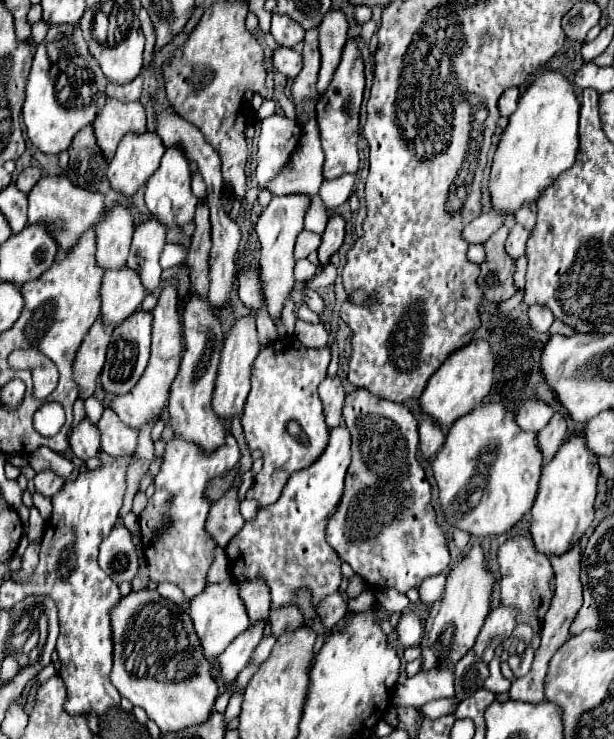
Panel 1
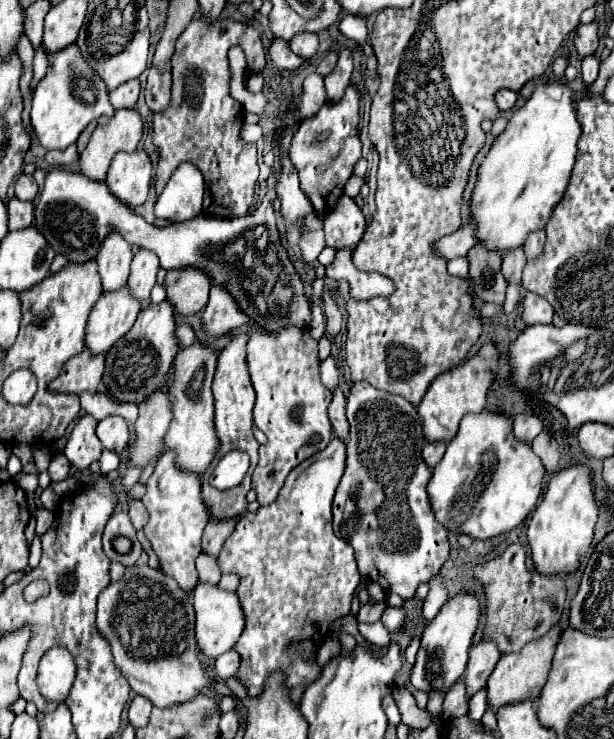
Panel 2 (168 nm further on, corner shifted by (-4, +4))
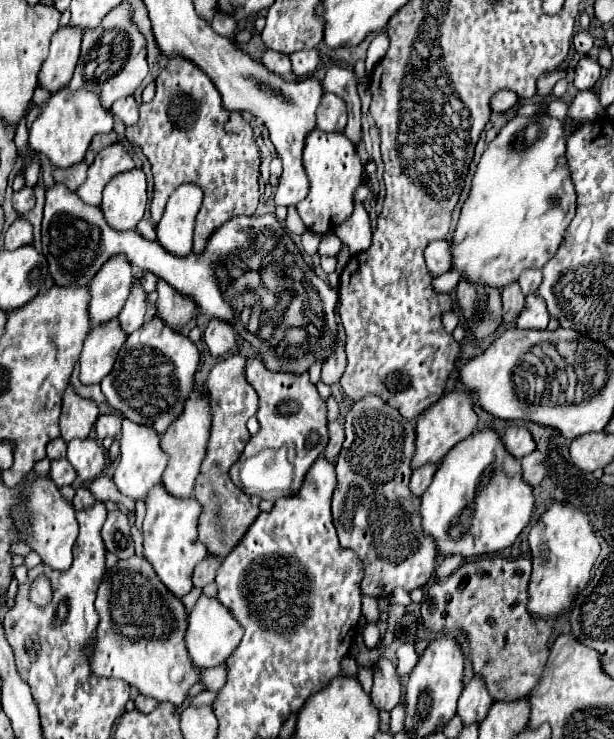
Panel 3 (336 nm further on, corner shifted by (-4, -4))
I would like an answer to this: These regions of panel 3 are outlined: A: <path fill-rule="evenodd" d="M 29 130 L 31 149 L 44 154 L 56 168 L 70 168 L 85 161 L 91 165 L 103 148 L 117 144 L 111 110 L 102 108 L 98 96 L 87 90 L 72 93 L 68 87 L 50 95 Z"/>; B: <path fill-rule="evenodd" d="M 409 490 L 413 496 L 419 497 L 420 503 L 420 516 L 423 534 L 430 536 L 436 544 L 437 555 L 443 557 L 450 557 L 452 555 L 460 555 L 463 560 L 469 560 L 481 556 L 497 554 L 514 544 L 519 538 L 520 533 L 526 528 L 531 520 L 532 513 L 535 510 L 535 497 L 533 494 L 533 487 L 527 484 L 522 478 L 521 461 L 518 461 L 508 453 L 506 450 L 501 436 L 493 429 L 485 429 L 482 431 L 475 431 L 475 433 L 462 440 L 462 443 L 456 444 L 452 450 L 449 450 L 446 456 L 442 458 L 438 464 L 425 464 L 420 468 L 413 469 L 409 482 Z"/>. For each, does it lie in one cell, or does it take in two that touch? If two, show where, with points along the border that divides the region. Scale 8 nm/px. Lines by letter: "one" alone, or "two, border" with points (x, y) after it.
A: two, border (112, 131), (98, 133), (91, 140), (84, 155), (85, 160)
B: two, border (437, 464), (431, 482), (420, 497)

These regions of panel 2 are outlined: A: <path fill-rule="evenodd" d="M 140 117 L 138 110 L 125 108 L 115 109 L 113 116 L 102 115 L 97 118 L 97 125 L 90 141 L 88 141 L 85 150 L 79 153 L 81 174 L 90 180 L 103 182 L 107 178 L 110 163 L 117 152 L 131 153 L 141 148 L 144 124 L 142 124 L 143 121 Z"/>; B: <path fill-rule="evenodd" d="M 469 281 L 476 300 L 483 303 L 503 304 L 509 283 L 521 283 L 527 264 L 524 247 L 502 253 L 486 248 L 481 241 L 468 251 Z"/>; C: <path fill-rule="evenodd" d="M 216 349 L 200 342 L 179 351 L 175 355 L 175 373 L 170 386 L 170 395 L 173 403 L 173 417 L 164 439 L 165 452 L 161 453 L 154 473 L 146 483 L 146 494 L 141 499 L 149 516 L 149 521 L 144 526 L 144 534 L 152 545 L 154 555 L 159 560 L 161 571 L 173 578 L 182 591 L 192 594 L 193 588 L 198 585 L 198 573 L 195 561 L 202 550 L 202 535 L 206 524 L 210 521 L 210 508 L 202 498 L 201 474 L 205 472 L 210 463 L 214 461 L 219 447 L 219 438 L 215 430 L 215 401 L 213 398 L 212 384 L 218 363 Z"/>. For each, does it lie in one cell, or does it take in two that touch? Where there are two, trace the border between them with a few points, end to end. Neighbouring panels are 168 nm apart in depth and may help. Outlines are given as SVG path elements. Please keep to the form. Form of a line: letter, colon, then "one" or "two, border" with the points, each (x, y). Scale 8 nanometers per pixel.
A: one
B: two, border (503, 253), (500, 269), (503, 277), (509, 282)
C: two, border (165, 449), (174, 451), (175, 462), (180, 467), (200, 475)

